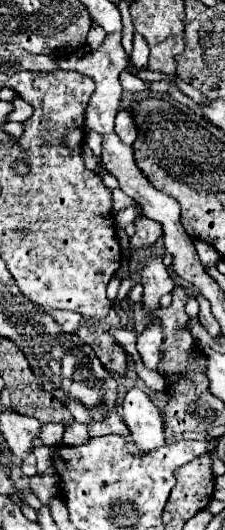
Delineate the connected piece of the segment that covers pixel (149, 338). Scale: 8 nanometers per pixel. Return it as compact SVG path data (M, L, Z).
M149 324L139 336L137 336L137 350L141 354L141 360L147 368L159 366L159 344L161 344L163 328L159 324Z

